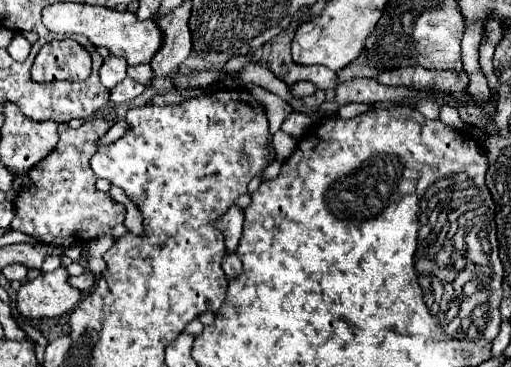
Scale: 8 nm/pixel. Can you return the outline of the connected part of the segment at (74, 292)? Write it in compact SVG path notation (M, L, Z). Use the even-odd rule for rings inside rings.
M58 267L50 273L40 273L36 279L22 283L16 297L16 307L26 319L58 317L74 309L82 293L68 283L70 273L66 267Z

